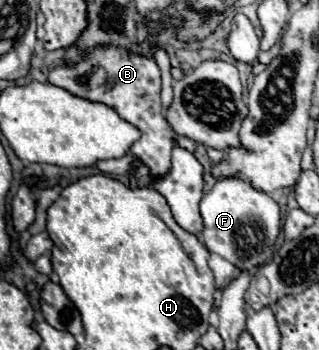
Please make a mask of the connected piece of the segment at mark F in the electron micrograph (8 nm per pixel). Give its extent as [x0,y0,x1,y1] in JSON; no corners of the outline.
[200,179,280,271]

